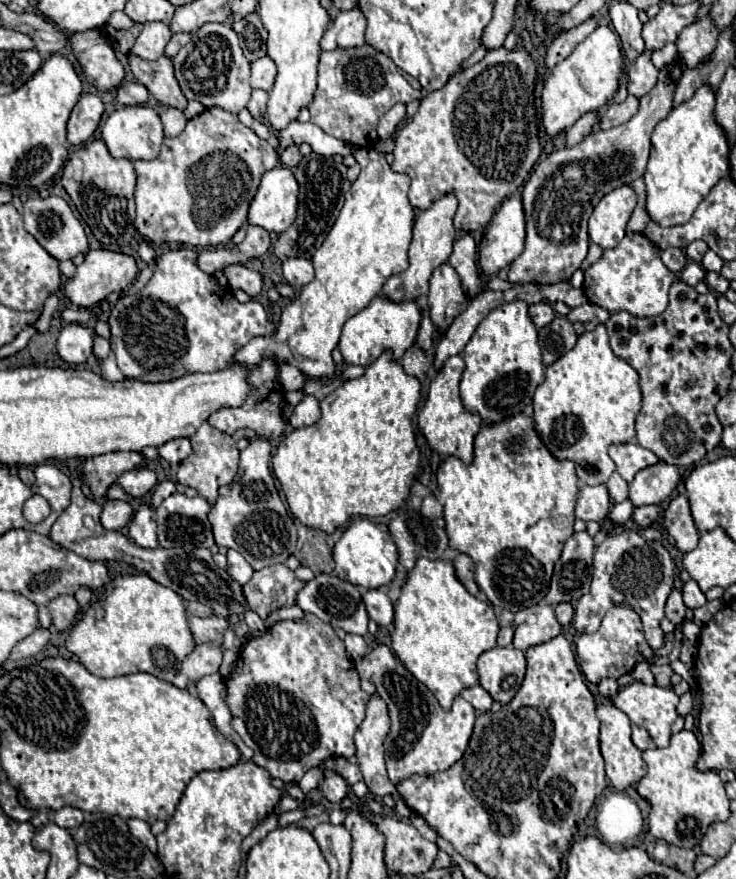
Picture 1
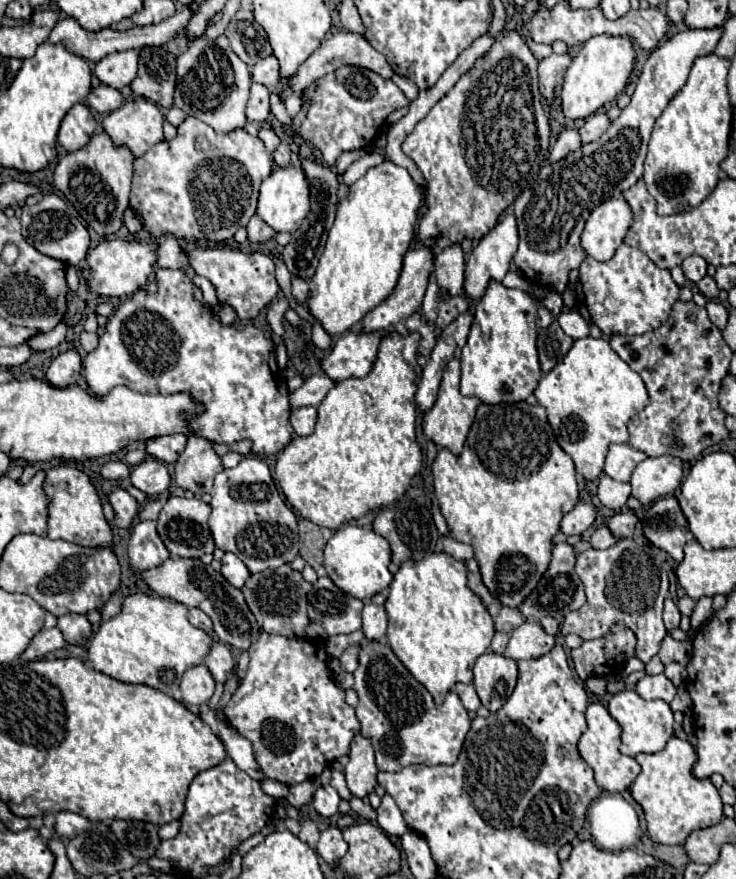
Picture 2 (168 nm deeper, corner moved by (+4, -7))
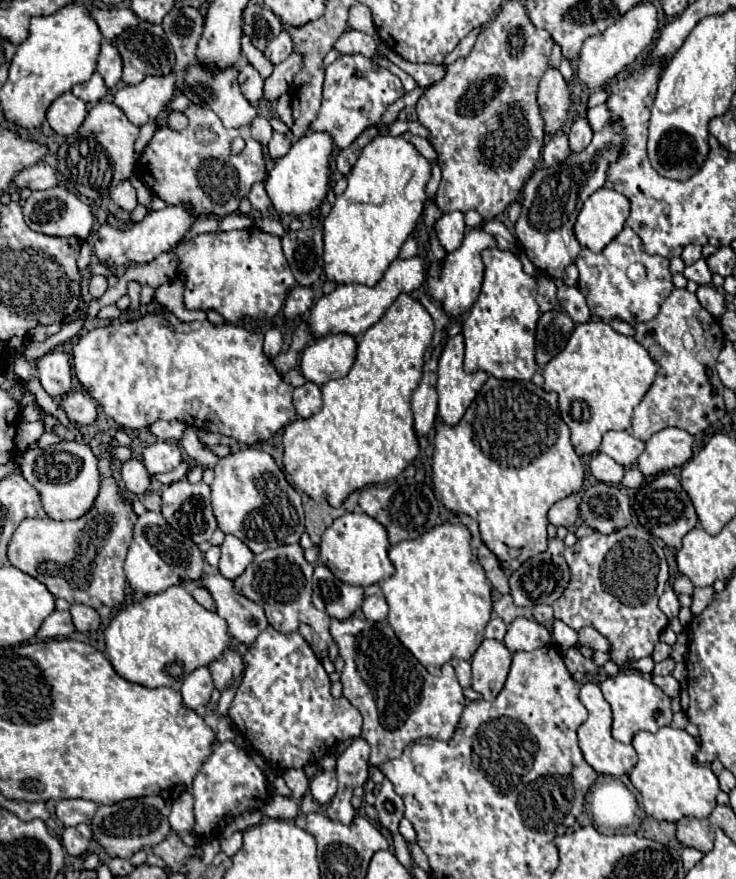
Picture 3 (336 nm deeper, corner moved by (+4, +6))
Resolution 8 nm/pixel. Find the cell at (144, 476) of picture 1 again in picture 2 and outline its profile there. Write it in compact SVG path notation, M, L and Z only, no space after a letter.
M147 458L141 464L137 464L131 472L131 482L135 488L143 490L149 496L159 496L173 484L169 466L155 458Z

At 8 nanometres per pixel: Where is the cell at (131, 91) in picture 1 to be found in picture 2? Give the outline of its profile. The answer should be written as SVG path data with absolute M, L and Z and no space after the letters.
M99 86L93 88L87 94L87 106L91 106L91 110L99 112L99 114L109 114L113 110L117 110L123 104L123 96L119 90L111 90L109 86Z

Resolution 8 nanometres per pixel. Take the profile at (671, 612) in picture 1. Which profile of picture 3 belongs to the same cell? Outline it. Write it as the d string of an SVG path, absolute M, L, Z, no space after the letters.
M667 585L667 589L665 589L665 593L659 597L659 607L661 607L661 611L669 617L669 619L673 619L673 617L677 617L677 613L679 613L679 599L677 599L677 595L675 595L675 591Z

